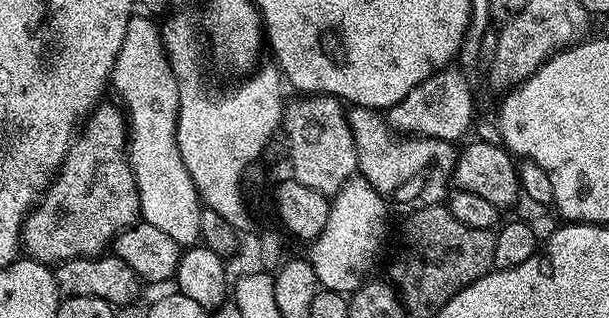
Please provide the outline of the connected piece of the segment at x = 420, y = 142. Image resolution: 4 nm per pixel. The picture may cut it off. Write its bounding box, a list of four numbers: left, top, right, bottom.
[349,109,459,211]

